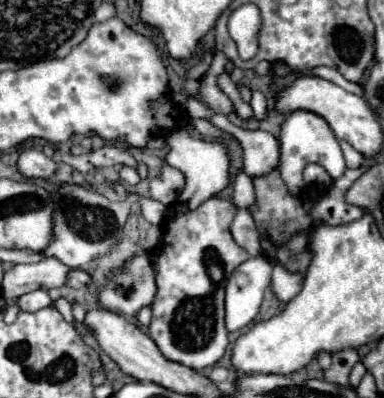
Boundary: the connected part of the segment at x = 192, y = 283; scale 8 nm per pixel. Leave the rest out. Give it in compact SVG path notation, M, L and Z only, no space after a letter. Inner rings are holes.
M213 196L197 210L185 214L169 212L161 222L163 238L157 256L157 296L153 302L149 336L167 360L185 364L193 370L213 366L229 344L223 320L225 284L233 270L249 258L229 232L235 210L233 202Z

